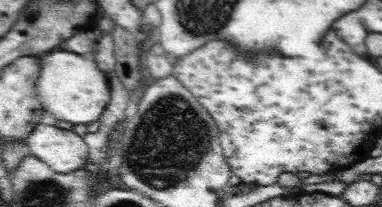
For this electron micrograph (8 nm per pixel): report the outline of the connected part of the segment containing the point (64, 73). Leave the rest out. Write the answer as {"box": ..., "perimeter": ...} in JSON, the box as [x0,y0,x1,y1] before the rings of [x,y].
{"box":[36,51,110,125],"perimeter":[[[50,51],[41,55],[44,57],[40,66],[36,83],[36,96],[44,110],[51,113],[57,120],[78,125],[88,125],[102,119],[106,107],[110,105],[110,82],[106,74],[97,66],[94,59],[87,55],[78,55],[69,51]]]}

